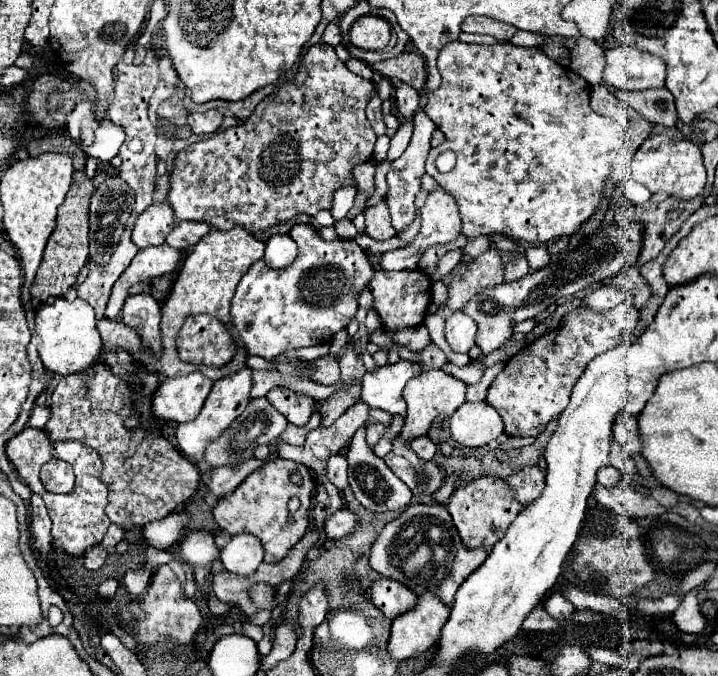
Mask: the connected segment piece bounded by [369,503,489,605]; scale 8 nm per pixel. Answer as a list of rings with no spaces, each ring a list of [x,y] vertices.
[[[409,505],[397,519],[387,523],[371,547],[369,565],[387,579],[405,583],[417,595],[433,593],[451,605],[459,585],[487,559],[483,547],[463,547],[445,505]]]

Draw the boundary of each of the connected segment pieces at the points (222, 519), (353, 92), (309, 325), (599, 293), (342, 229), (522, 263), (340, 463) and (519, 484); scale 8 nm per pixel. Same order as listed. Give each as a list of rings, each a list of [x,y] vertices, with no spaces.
[[[271,457],[233,493],[219,497],[213,507],[213,517],[217,525],[231,535],[251,533],[259,537],[265,547],[265,563],[279,563],[279,559],[285,559],[313,525],[311,499],[315,487],[315,479],[307,467],[281,457]]]
[[[311,45],[303,55],[299,73],[291,85],[287,83],[287,87],[281,87],[267,109],[263,99],[243,125],[229,127],[227,131],[215,133],[213,137],[193,143],[189,149],[177,153],[167,193],[175,223],[207,221],[221,231],[241,225],[249,233],[257,233],[289,221],[299,213],[315,215],[321,209],[331,209],[333,193],[339,187],[353,183],[353,167],[373,159],[377,137],[365,117],[371,93],[373,83],[351,73],[331,45]]]
[[[295,225],[289,237],[297,243],[297,257],[283,269],[271,269],[263,259],[253,263],[237,285],[231,321],[249,355],[273,361],[285,351],[323,345],[357,311],[357,293],[369,285],[373,267],[355,241],[325,241],[311,225]]]
[[[603,285],[601,289],[585,295],[583,301],[581,301],[581,307],[589,309],[589,311],[607,311],[607,309],[613,309],[613,307],[617,307],[619,303],[623,303],[627,299],[631,299],[627,293],[617,291],[609,285]]]
[[[343,219],[343,221],[335,223],[335,229],[337,229],[337,235],[341,239],[355,239],[359,235],[359,231],[355,229],[355,225],[349,219]]]
[[[515,255],[507,265],[505,265],[505,281],[517,281],[523,275],[529,273],[529,263],[523,255]]]
[[[333,455],[327,461],[327,477],[339,491],[345,491],[345,487],[347,487],[347,459]]]
[[[537,465],[523,467],[521,471],[509,475],[507,483],[513,487],[517,501],[521,501],[523,505],[531,505],[545,487],[545,473]]]

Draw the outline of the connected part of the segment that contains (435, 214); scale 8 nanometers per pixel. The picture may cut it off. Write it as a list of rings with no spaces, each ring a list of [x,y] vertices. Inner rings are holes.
[[[441,187],[429,193],[425,207],[419,211],[421,229],[415,237],[415,243],[423,243],[423,247],[449,243],[461,235],[461,219],[455,199],[445,193]]]

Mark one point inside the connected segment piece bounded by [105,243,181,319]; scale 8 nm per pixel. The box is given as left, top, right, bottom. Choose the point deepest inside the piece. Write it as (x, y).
(154, 261)

